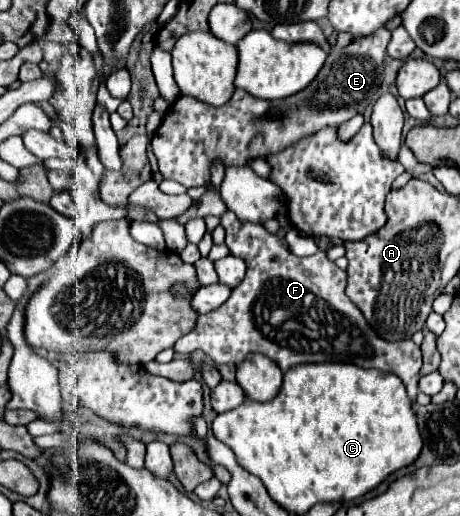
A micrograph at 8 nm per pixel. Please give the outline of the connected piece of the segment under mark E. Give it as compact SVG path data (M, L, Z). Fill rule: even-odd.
M378 29L372 33L372 37L360 37L346 45L344 49L332 49L326 63L322 65L316 79L298 95L280 99L280 101L262 101L252 97L244 89L236 89L232 101L228 105L222 105L220 109L212 109L210 105L200 105L200 101L192 101L192 97L180 97L170 105L170 109L164 115L162 125L152 137L152 153L158 159L158 169L164 179L174 179L186 189L196 185L206 185L210 181L210 167L216 161L222 161L224 167L246 167L252 159L268 159L272 153L280 153L288 149L290 145L298 143L304 137L310 137L312 133L318 133L326 127L340 127L344 121L352 119L358 113L364 113L364 109L374 103L380 95L380 87L384 81L384 59L386 59L386 45L390 41L388 29Z

